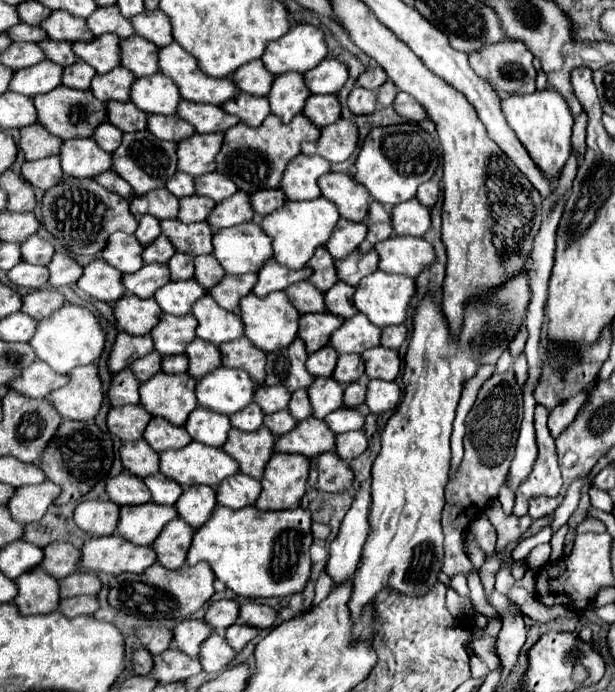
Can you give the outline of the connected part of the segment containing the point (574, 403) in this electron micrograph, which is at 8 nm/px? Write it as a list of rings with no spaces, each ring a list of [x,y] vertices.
[[[581,392],[577,394],[575,398],[569,398],[565,402],[561,402],[551,414],[549,414],[549,432],[553,438],[559,436],[561,430],[565,430],[577,416],[579,408],[581,408],[581,400],[585,400],[587,392]]]

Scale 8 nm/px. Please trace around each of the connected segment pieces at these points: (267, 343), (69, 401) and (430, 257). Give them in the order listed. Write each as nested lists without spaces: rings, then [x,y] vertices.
[[[271,292],[265,298],[259,298],[255,294],[245,296],[245,300],[241,300],[241,318],[243,318],[243,324],[245,324],[245,336],[257,348],[261,348],[265,352],[273,352],[273,350],[279,350],[279,348],[287,348],[297,338],[301,314],[291,304],[291,300],[285,292]]]
[[[97,364],[75,368],[69,384],[57,392],[51,392],[47,398],[53,400],[55,408],[61,410],[61,416],[67,420],[95,420],[105,400]]]
[[[391,236],[375,246],[379,254],[379,270],[389,274],[407,274],[417,278],[437,256],[433,246],[415,236]]]

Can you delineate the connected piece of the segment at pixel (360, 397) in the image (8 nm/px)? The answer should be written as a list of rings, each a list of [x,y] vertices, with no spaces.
[[[353,382],[345,388],[345,406],[351,406],[351,408],[357,408],[365,402],[367,398],[367,384],[363,382]]]

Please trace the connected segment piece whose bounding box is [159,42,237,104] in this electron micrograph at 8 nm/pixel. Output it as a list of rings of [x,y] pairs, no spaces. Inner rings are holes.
[[[173,42],[173,44],[169,44],[169,46],[159,50],[159,66],[161,66],[163,74],[167,74],[169,78],[175,80],[175,84],[181,90],[181,98],[185,98],[185,100],[191,100],[191,102],[203,100],[203,104],[223,104],[223,102],[227,102],[227,100],[237,96],[237,86],[235,86],[235,82],[231,78],[217,80],[217,78],[207,76],[197,66],[197,60],[189,52],[185,52],[177,42]]]

